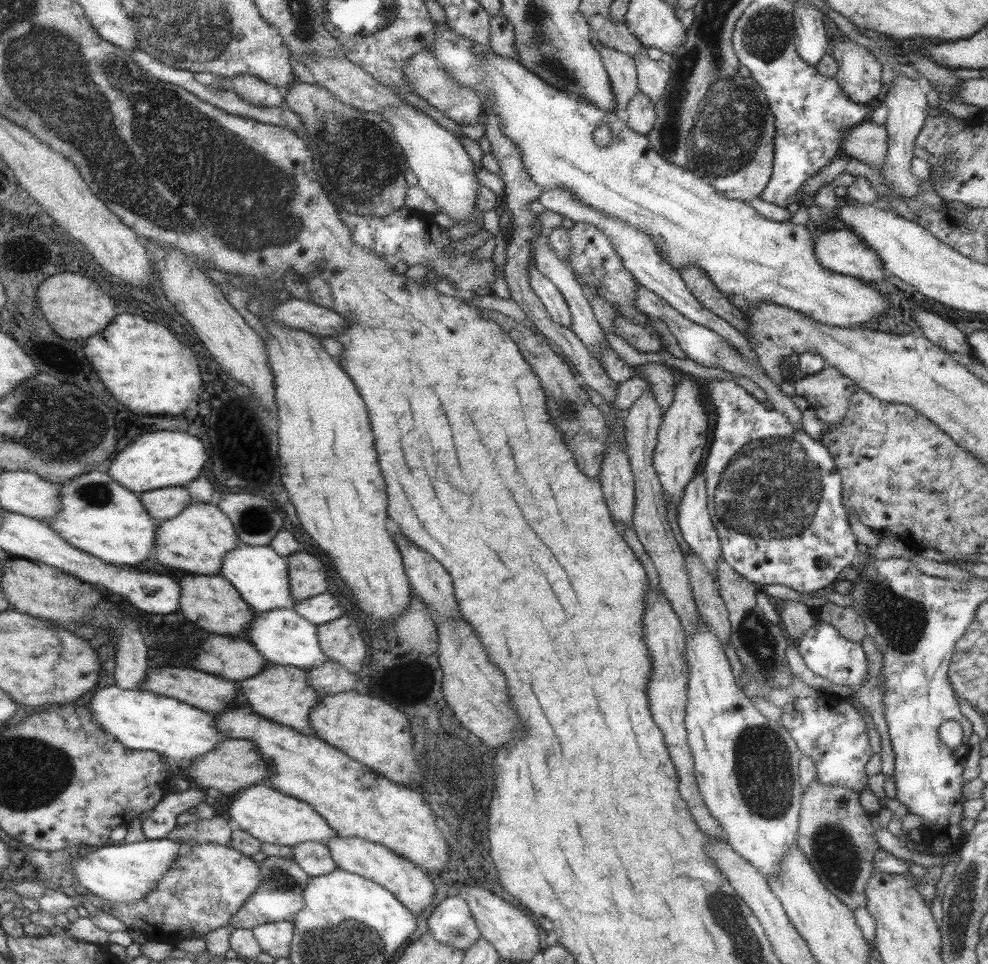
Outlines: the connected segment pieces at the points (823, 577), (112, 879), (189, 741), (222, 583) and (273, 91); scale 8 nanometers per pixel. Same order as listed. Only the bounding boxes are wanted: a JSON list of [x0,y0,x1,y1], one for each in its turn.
[[702,380,857,593],[72,838,184,902],[89,684,226,762],[179,574,258,639],[230,74,286,106]]

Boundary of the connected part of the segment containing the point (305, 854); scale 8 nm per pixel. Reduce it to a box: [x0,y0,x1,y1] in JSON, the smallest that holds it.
[293,842,338,877]

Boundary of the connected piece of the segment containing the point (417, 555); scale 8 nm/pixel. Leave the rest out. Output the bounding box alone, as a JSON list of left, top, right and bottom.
[394,532,459,616]

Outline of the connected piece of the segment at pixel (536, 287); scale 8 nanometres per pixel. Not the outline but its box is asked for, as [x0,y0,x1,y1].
[528,263,571,328]

